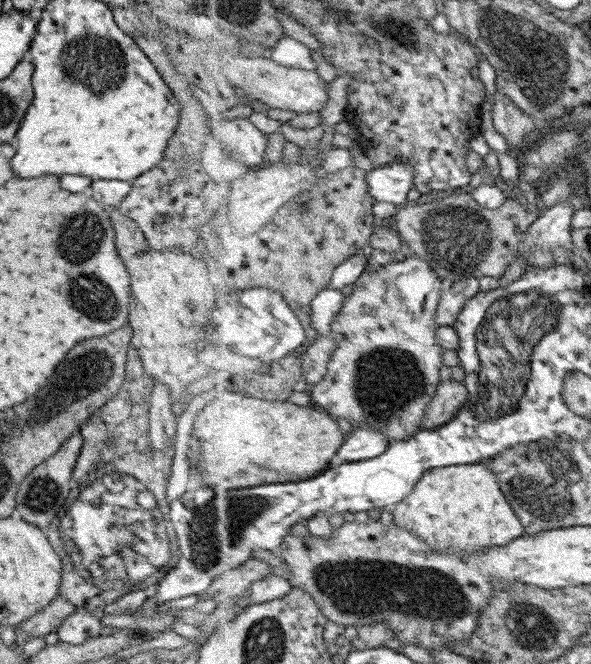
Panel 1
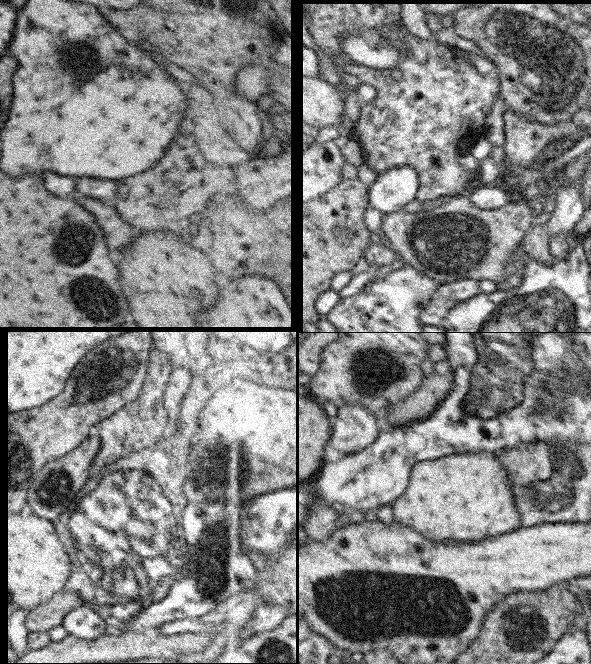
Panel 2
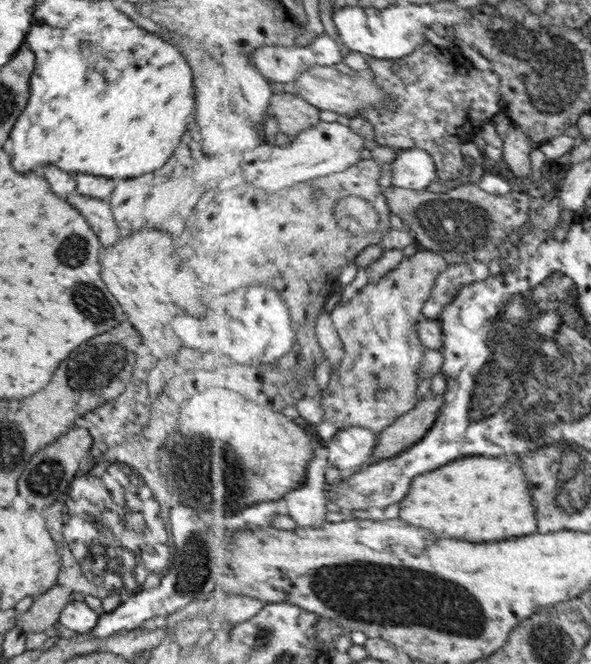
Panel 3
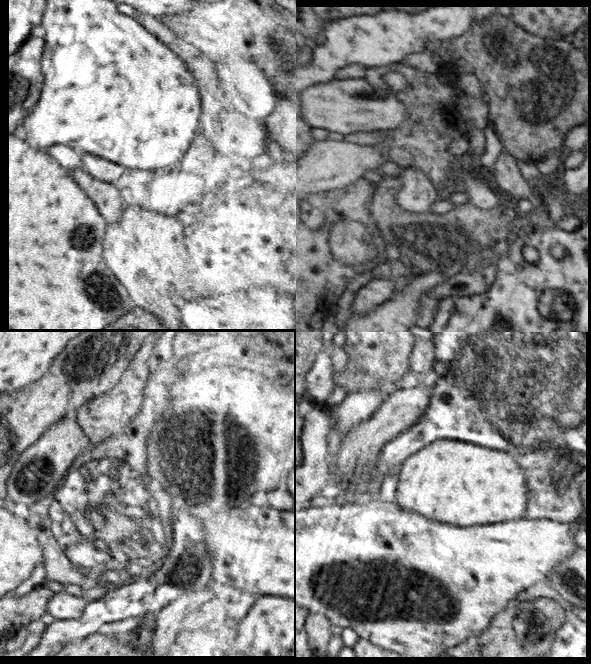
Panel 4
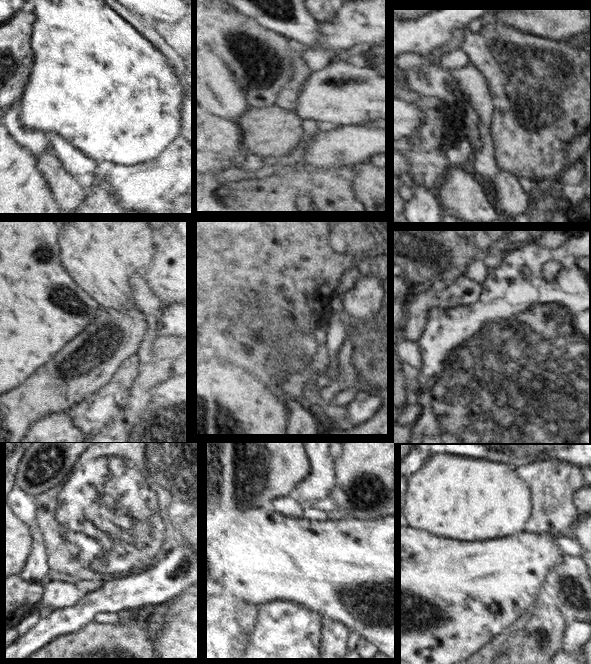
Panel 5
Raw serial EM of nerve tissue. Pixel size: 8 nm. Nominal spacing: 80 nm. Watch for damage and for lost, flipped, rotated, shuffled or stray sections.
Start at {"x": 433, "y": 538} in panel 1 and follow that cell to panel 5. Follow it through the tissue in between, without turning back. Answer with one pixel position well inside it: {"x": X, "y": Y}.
{"x": 452, "y": 496}

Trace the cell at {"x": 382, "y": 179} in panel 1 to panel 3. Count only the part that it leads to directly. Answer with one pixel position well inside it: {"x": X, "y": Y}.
{"x": 416, "y": 169}

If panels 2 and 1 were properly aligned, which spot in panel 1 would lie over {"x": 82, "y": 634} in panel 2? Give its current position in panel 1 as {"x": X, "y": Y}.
{"x": 72, "y": 638}

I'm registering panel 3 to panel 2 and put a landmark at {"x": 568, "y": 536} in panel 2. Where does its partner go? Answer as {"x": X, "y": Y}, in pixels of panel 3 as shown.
{"x": 586, "y": 548}

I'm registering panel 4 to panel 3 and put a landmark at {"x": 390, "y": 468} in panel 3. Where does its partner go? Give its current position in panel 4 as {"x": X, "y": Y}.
{"x": 388, "y": 446}

